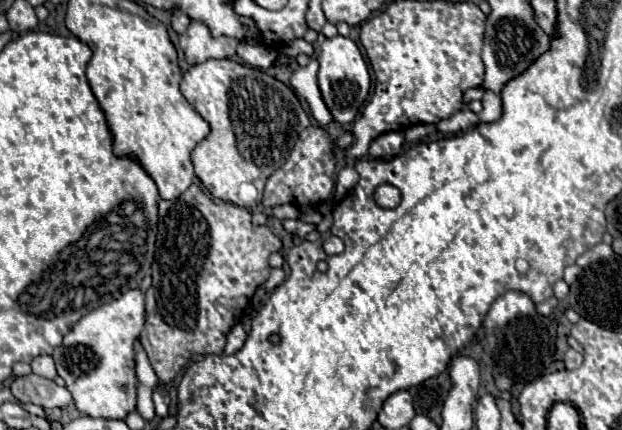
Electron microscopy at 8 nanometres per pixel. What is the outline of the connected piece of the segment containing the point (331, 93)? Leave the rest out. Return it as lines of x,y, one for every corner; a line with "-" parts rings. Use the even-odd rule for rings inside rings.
335,36
335,38
327,38
323,42
321,54
317,56
317,60
319,60
319,72
317,72
319,90
321,90
323,102
327,104
333,120
339,124
353,122
355,116
361,112
361,108
367,100
367,94
369,94
369,86
371,86
371,76
369,76
365,60
361,56
361,50
357,48
357,44
351,38

